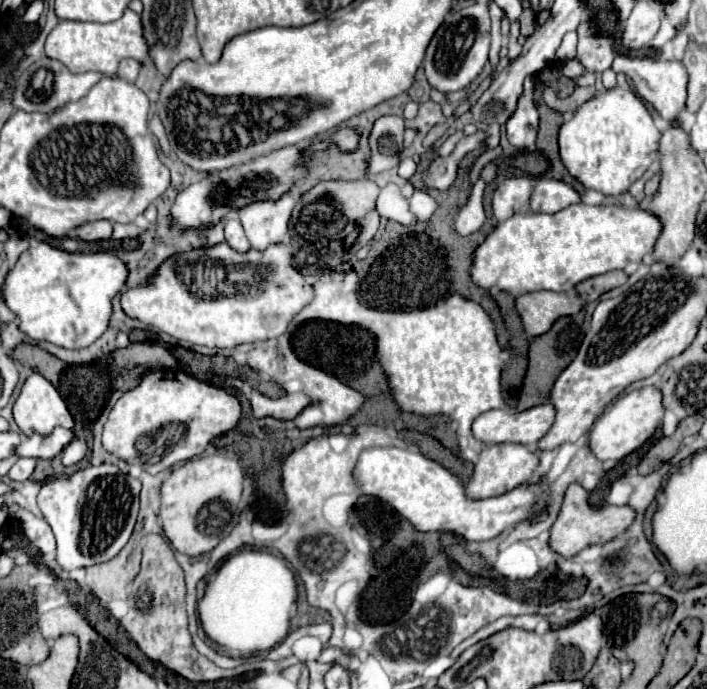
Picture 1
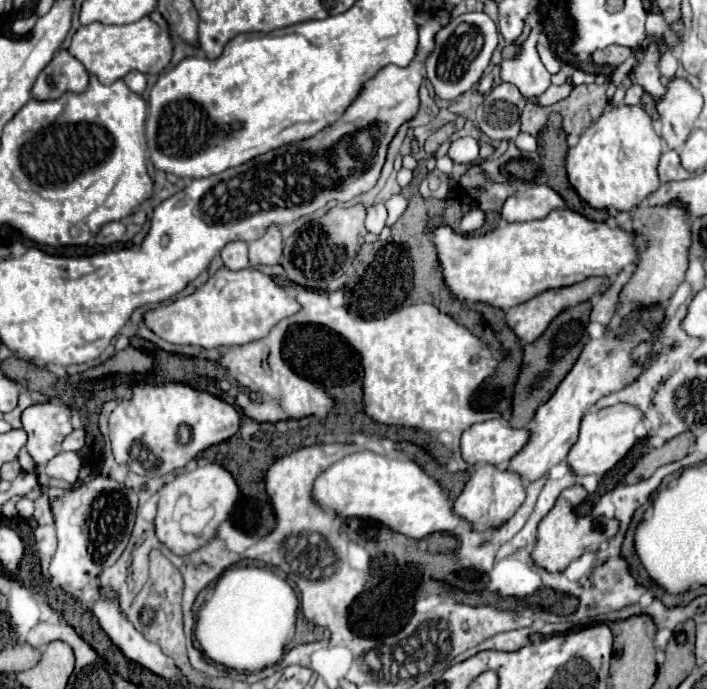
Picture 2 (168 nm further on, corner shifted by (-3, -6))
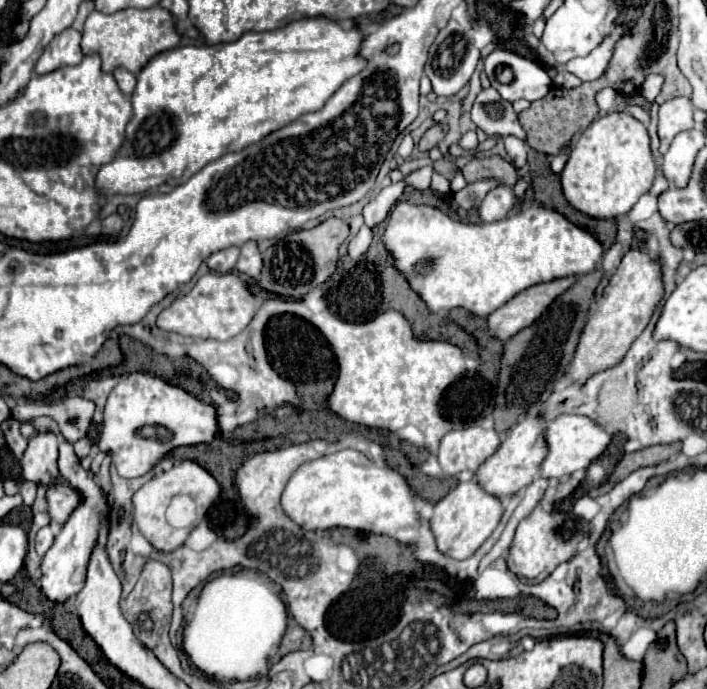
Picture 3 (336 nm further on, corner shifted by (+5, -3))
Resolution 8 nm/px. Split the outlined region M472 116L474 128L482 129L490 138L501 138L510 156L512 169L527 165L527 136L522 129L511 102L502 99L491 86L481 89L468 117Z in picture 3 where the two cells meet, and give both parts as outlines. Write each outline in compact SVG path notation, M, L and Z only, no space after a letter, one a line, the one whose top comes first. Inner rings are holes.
M491 86L481 89L476 97L468 117L472 116L474 128L482 129L490 138L504 138L509 135L527 142L517 113L511 102L502 99L498 91Z
M512 135L502 138L502 140L505 144L506 153L510 156L512 169L520 169L527 165L527 154L529 150L527 142Z

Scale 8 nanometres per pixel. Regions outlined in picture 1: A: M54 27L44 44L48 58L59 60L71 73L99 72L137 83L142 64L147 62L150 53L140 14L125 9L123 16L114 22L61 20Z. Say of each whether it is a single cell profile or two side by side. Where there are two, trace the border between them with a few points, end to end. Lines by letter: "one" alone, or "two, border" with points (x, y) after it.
A: two, border (142, 63), (137, 59), (126, 57), (118, 64), (117, 74)

